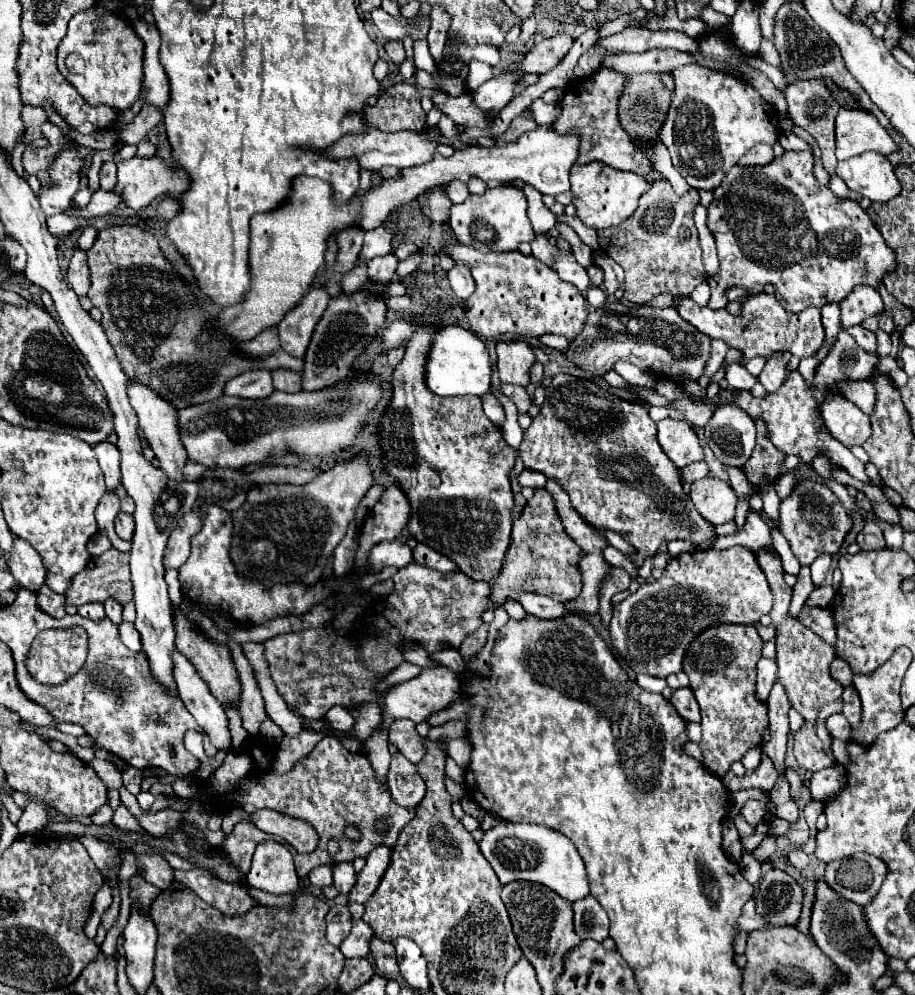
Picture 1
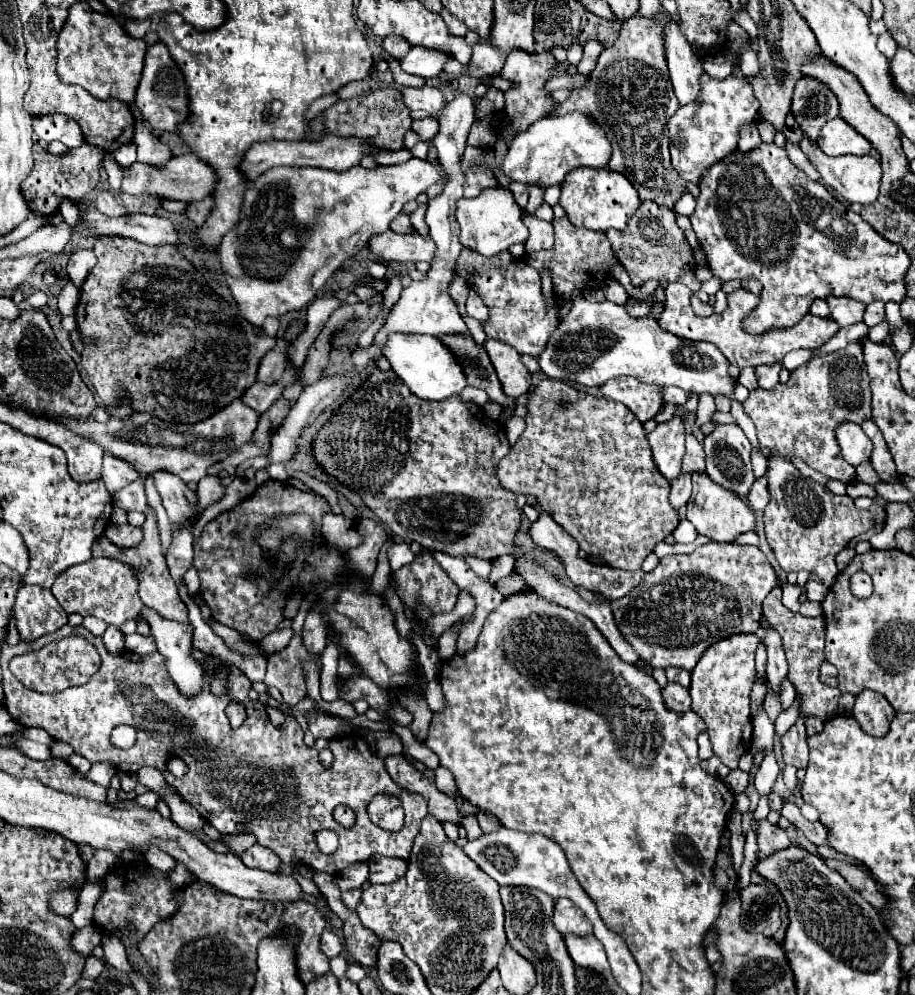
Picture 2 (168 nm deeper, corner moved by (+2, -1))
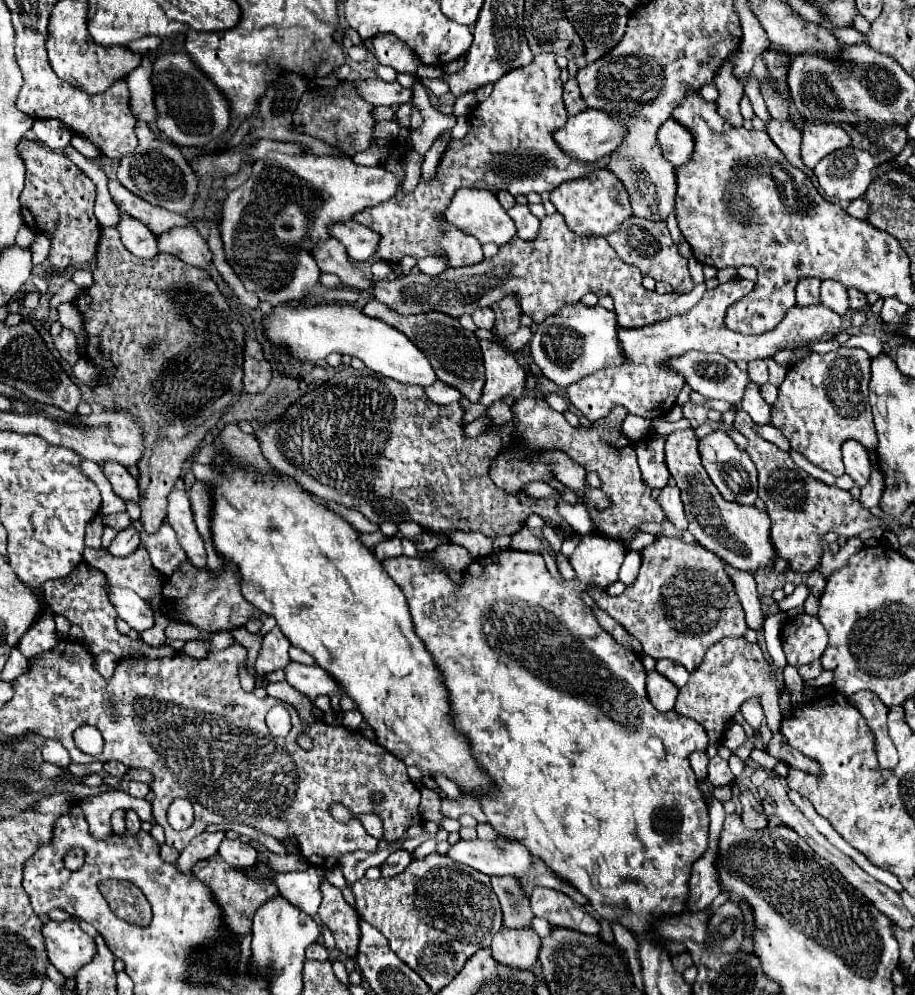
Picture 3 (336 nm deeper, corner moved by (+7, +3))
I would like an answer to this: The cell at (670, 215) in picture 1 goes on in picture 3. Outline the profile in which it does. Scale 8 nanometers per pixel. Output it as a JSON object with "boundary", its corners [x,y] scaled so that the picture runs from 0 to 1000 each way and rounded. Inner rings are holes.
{"boundary":[[[689,217],[680,223],[680,227],[662,237],[664,245],[673,251],[673,255],[684,263],[695,269],[704,277],[713,277],[715,281],[726,281],[730,283],[741,295],[752,295],[758,289],[758,283],[752,273],[752,263],[741,255],[741,249],[737,247],[728,223],[713,223],[706,219],[695,219]]]}

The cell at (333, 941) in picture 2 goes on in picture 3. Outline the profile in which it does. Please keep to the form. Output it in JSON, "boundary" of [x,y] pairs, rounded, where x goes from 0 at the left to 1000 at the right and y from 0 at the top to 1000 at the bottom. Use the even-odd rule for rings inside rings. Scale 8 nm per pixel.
{"boundary":[[[343,947],[334,955],[334,963],[337,965],[358,965],[358,955],[356,955],[356,951],[352,947]]]}

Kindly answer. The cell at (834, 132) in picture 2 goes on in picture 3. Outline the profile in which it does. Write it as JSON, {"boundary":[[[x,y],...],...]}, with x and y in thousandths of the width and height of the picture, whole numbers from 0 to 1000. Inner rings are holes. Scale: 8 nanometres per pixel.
{"boundary":[[[883,125],[877,135],[877,161],[890,169],[903,155],[929,147],[927,133],[916,125]]]}

